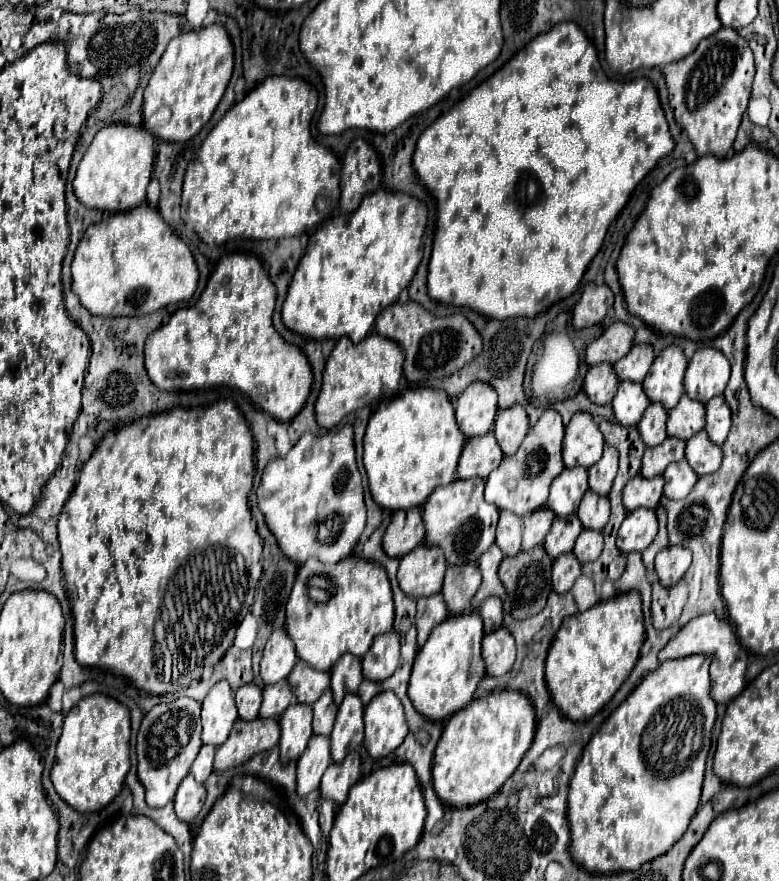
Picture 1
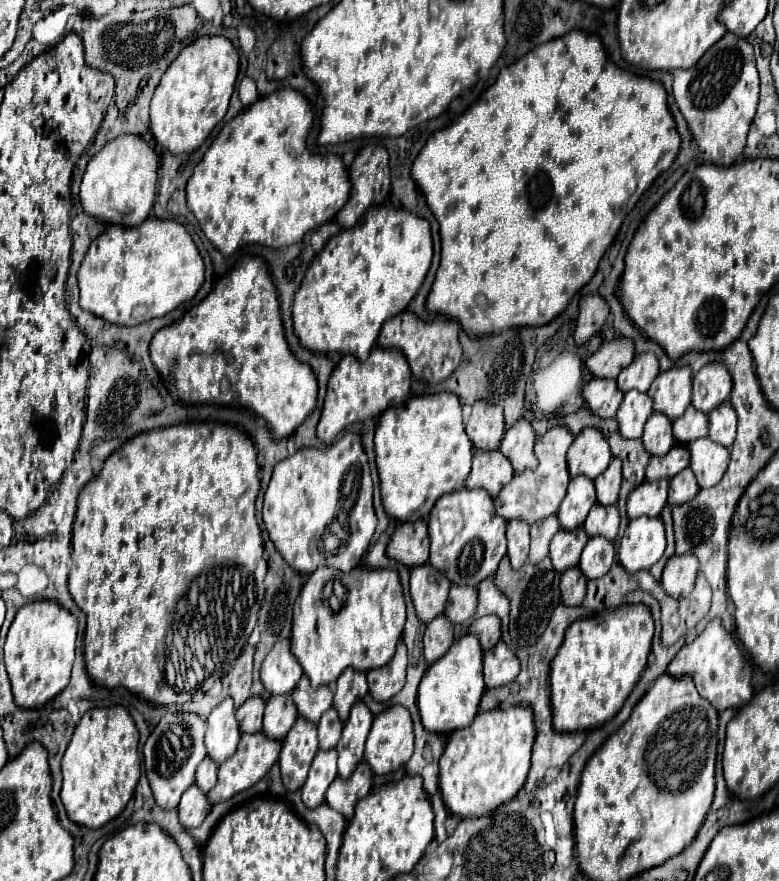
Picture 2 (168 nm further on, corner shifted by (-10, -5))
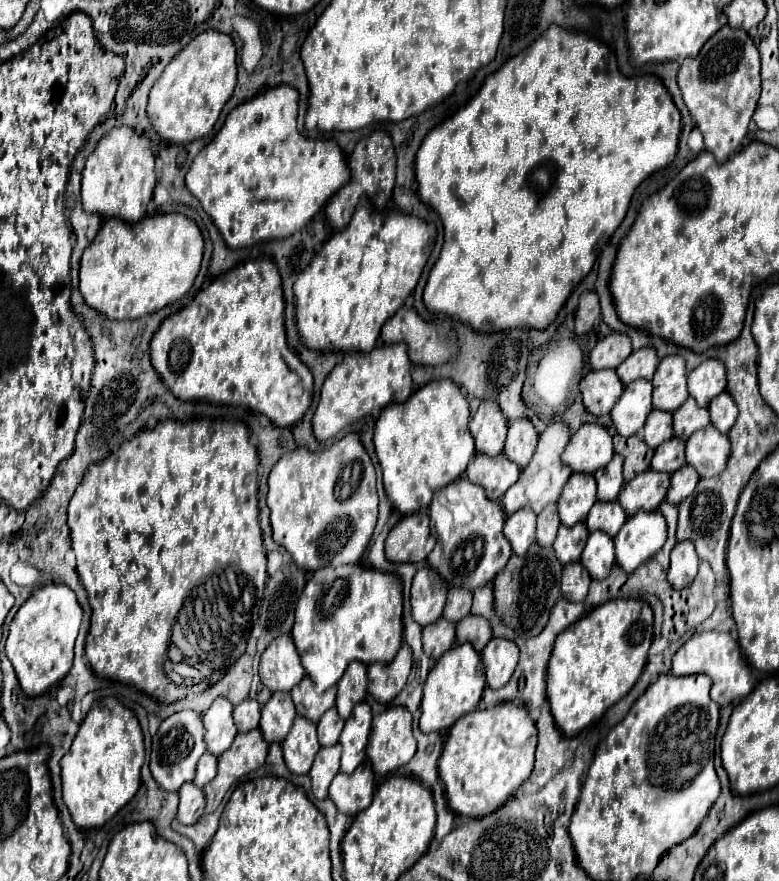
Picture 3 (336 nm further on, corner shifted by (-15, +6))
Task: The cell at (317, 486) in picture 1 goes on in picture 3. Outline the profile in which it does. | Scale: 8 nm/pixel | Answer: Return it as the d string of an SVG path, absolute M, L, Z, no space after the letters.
M348 433L322 453L310 453L308 449L298 447L296 451L284 455L268 475L266 505L270 509L272 539L292 555L292 561L300 569L316 571L326 565L338 567L338 565L358 563L368 547L378 515L376 473L358 435Z

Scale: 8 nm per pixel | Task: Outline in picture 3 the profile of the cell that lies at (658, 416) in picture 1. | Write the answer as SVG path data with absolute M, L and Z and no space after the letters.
M654 409L644 425L644 443L650 449L656 449L660 443L668 441L674 435L672 431L672 415L668 411Z

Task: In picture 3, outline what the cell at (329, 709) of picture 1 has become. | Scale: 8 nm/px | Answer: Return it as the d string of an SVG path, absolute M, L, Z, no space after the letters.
M332 707L328 709L322 719L318 721L318 739L324 747L328 745L336 745L338 743L338 737L340 737L340 731L344 727L344 721L340 719L338 711Z

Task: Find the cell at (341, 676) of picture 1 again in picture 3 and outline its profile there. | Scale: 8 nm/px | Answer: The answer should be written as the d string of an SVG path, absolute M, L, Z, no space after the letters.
M352 661L346 669L346 673L342 675L342 679L338 681L338 695L336 695L336 709L338 715L342 719L348 719L348 715L352 713L352 709L356 707L356 703L362 703L366 697L366 685L368 685L368 677L366 677L366 665L360 661Z

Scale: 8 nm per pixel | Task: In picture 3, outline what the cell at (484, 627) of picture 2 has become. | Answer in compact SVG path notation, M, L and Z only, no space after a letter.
M468 615L460 623L456 623L456 643L470 643L480 653L490 639L492 639L490 623L476 615Z

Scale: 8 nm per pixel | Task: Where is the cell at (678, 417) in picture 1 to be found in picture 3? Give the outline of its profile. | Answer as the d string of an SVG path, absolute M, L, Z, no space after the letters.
M688 397L684 401L684 405L680 409L676 409L676 413L672 413L672 425L674 425L674 437L686 441L694 431L710 425L708 409L698 407L696 401L692 397Z

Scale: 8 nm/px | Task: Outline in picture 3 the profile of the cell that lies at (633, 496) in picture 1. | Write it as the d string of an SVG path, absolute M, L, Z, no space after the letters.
M648 469L624 485L618 495L618 503L624 507L626 515L636 515L638 511L656 511L660 501L666 497L668 487L668 473L656 473Z

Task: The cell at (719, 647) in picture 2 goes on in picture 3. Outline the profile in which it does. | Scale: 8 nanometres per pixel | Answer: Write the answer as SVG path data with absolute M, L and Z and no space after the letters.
M704 631L704 633L696 633L692 635L674 655L672 661L672 675L692 675L692 673L704 673L708 677L712 677L714 685L710 689L710 697L712 701L716 701L720 707L728 705L732 701L740 701L744 699L752 689L754 689L754 681L752 681L752 671L748 667L748 663L744 663L744 655L740 651L740 645L736 643L736 639L730 633L724 631Z

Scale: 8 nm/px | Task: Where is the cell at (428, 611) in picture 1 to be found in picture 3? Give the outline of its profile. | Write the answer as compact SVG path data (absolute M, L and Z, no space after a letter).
M444 617L422 629L424 653L434 661L438 661L454 645L454 641L456 641L454 625L448 623Z

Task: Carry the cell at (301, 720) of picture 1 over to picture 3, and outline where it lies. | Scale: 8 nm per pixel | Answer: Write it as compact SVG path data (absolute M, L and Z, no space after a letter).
M296 717L290 733L282 741L284 761L292 773L306 775L312 767L312 761L320 749L318 737L316 737L316 723Z

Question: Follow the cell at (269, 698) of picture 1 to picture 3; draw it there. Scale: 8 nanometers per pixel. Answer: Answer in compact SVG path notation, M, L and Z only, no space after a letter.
M278 691L272 693L270 701L262 707L262 719L260 719L260 731L268 743L282 743L288 735L292 721L296 717L296 709L292 703L290 693Z

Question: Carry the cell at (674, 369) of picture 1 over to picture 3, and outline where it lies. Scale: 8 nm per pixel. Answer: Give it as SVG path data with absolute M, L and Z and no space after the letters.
M668 355L658 363L652 379L654 395L652 407L660 411L676 411L688 397L686 389L686 363L680 355Z

